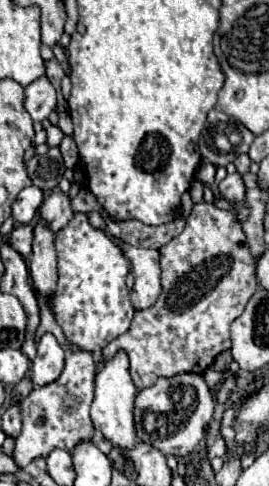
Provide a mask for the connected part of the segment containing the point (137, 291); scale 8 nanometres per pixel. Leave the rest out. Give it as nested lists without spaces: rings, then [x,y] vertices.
[[[113,238],[115,244],[123,250],[125,258],[131,262],[131,270],[135,276],[133,290],[129,294],[131,304],[135,310],[145,310],[155,304],[155,300],[161,294],[161,284],[159,284],[159,252],[149,250],[149,248],[135,248],[125,244],[119,238]]]

